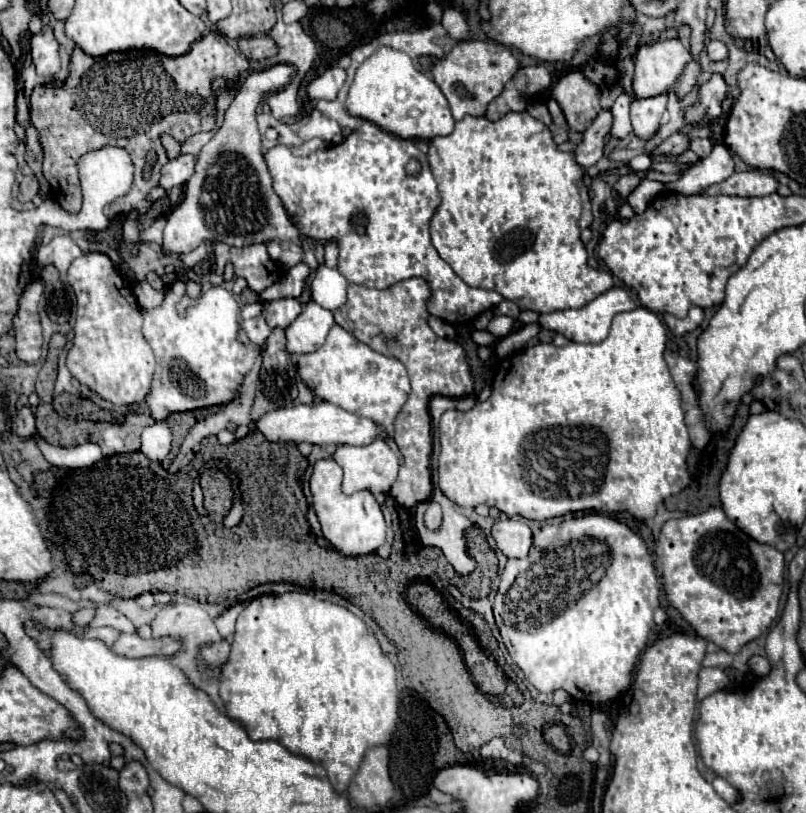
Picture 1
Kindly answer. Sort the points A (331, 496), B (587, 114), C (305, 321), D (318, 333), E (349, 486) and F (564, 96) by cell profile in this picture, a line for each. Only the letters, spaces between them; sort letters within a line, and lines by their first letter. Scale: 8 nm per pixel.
A
B F
C D
E

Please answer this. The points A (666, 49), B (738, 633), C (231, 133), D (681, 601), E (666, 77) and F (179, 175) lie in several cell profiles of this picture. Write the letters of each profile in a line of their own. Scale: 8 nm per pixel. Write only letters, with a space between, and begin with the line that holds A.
A E
B D
C
F

